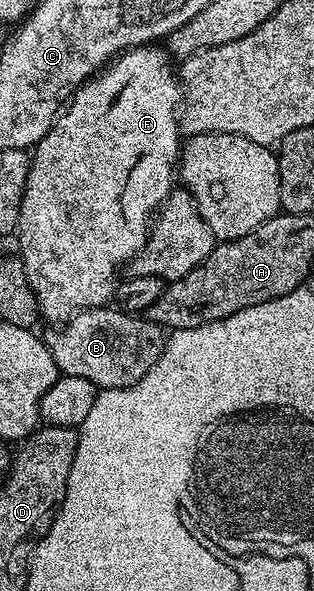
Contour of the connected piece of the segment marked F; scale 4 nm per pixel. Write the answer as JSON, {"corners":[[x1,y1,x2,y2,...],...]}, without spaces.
{"corners":[[147,44,134,47,119,55,113,62,98,71,90,81,86,82,74,93,68,105,58,115,53,128,33,147,30,160,30,172,27,186,23,194,23,204,20,210,16,240,22,259,22,271,38,302,38,312,43,319,54,322,50,324,65,324,75,318,81,310,95,310,97,306,105,306,115,297,116,287,120,281,118,269,125,267,131,258,141,252,150,233,152,219,157,215,161,205,169,197,176,186,176,167,180,162,180,107,184,102,184,90,180,85,179,75,172,68,171,55,159,45]]}

